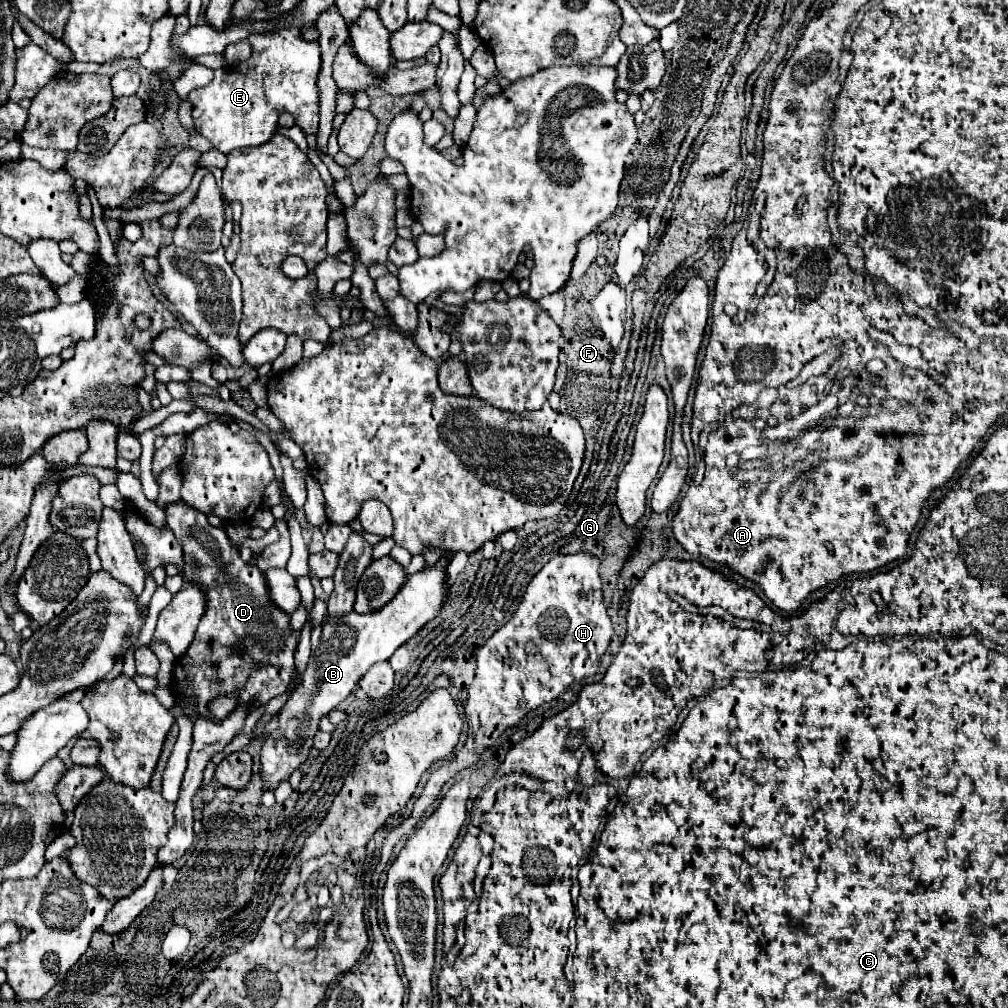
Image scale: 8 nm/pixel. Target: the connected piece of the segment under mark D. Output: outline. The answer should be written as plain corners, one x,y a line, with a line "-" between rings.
181,500
167,506
165,514
167,514
167,526
173,530
173,534
177,536
183,548
183,580
201,588
201,592
205,592
205,602
207,602
205,616
201,618
197,626
197,636
193,638
193,644
189,644
187,652
179,656
175,662
173,672
179,672
179,674
173,682
173,688
185,700
195,702
195,710
199,716
205,716
205,720
215,724
221,724
221,722
213,718
209,702
217,696
237,696
239,704
251,704
247,708
247,712
251,714
259,706
267,704
271,698
287,692
291,684
291,676
295,672
293,656
295,656
301,632
291,628
291,616
287,612
281,612
281,608
279,610
275,608
269,596
269,588
267,588
267,580
263,572
241,558
239,548
231,544
223,528
211,526
203,512
189,508

